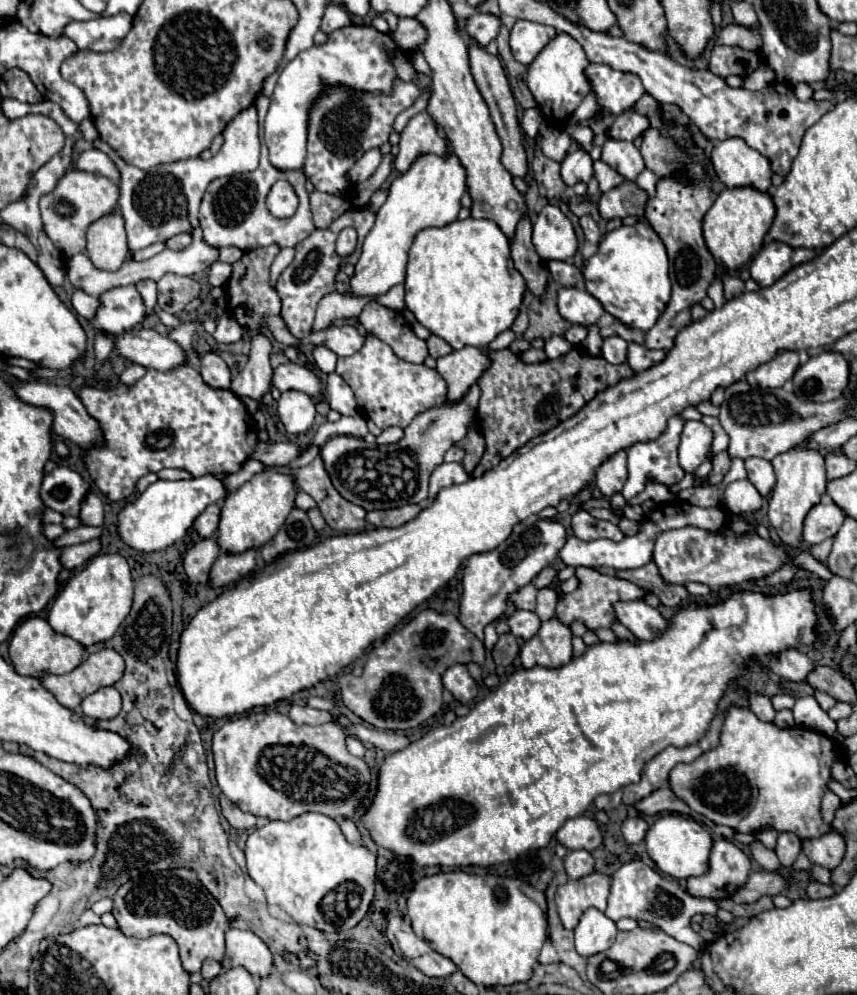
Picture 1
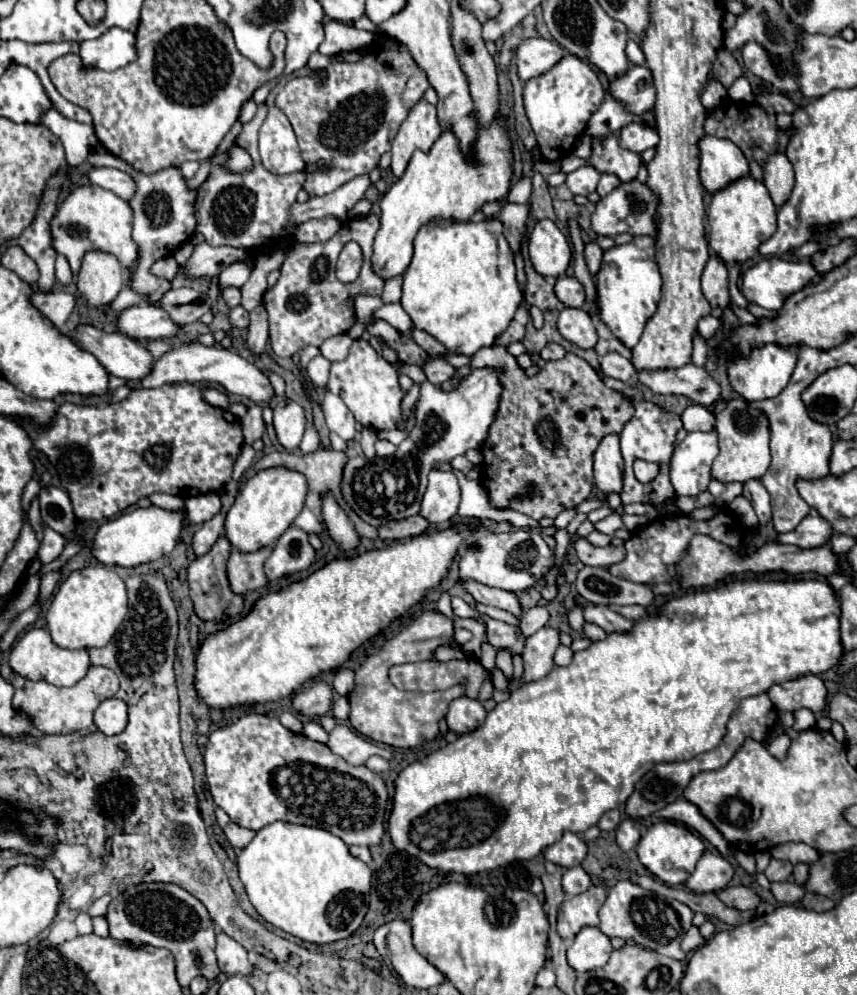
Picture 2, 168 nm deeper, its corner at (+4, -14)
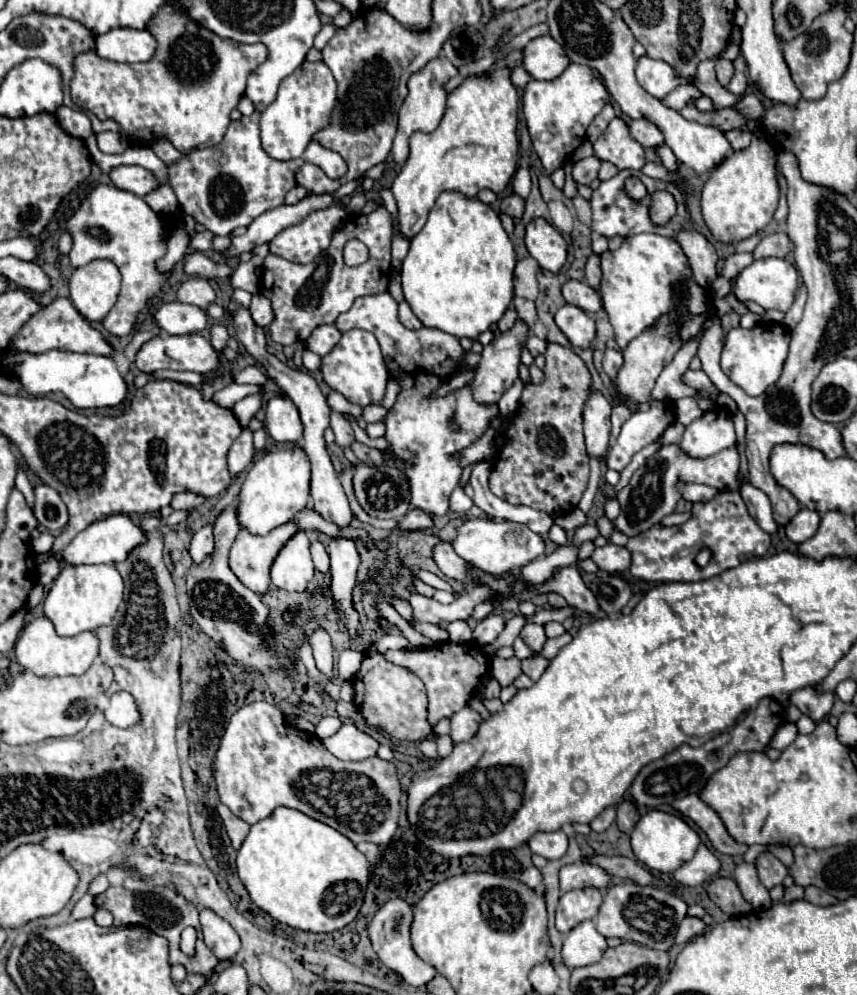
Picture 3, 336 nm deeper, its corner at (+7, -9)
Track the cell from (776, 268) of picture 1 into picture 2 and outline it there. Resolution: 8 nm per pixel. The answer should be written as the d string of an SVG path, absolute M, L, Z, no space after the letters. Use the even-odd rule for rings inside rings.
M769 258L769 260L761 260L759 264L755 264L753 268L743 272L743 284L741 284L741 292L743 296L767 310L781 310L785 300L793 294L799 292L801 288L805 288L811 280L815 278L815 270L811 266L809 260L781 260L781 258Z

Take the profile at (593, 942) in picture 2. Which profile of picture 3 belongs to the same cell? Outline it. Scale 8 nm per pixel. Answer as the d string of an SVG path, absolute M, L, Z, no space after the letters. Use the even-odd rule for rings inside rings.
M582 921L566 935L562 947L562 959L570 969L586 967L598 963L606 947L608 947L606 937L598 933L596 925L592 921Z

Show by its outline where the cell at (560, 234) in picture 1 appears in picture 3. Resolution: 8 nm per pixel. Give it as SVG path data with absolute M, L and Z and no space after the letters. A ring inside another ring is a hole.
M532 219L526 225L526 247L546 271L556 273L566 263L566 241L546 219Z

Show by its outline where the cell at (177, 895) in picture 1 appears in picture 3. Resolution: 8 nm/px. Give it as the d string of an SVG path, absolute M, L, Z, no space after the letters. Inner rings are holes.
M130 875L130 879L126 879L124 885L110 887L102 895L102 907L114 915L114 927L140 925L140 927L146 927L146 929L154 931L156 935L166 937L168 943L170 943L170 965L184 965L188 973L198 973L198 975L206 975L206 977L210 977L214 973L214 967L218 965L218 959L214 957L214 953L206 947L206 943L202 939L198 907L192 901L184 899L174 887L170 887L170 885L156 885L154 881L136 879L134 875ZM184 927L194 927L198 931L196 955L192 959L186 957L180 951L180 947L178 947L180 933L182 933Z

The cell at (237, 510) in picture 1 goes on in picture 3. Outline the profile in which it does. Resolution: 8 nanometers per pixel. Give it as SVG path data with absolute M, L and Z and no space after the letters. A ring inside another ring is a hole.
M300 447L290 451L272 451L258 459L248 471L240 495L236 517L240 527L252 535L268 535L278 525L292 521L292 517L304 509L310 501L310 463Z

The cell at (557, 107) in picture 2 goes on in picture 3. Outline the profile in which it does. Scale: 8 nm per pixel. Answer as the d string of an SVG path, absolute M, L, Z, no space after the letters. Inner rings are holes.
M570 63L562 75L558 75L552 81L536 81L532 79L522 95L522 109L524 109L524 119L532 137L532 145L544 165L544 171L550 175L552 171L556 171L558 167L564 165L566 159L570 159L572 151L586 139L586 129L590 125L590 121L602 111L604 105L610 103L610 95L606 91L606 87L602 85L602 81L594 75L594 71L586 65L578 65L578 63ZM544 135L550 135L548 141L544 141Z

